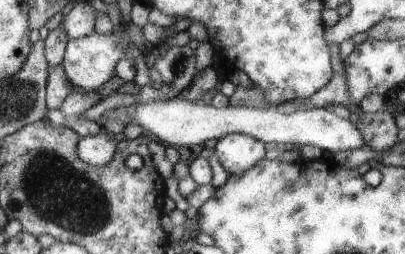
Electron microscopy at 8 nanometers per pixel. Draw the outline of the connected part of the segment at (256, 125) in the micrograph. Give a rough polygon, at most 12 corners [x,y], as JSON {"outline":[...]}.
{"outline":[[189,99],[127,108],[175,148],[241,133],[321,152],[364,149],[352,118]]}

